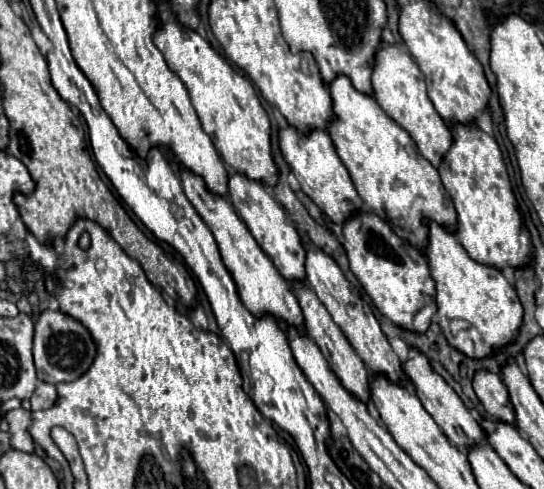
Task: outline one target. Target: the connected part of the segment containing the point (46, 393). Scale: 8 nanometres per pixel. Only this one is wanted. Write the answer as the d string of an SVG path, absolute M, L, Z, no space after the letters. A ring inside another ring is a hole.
M40 383L30 398L31 411L45 410L56 401L56 387L51 383Z

